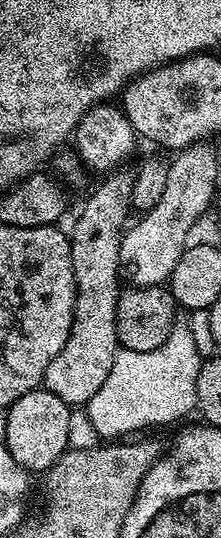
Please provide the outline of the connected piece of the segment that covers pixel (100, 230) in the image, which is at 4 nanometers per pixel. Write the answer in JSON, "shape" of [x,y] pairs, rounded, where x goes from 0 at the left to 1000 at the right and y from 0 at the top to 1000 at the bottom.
{"shape":[[[593,309],[498,318],[398,368],[312,431],[348,535],[344,578],[303,638],[217,678],[195,717],[317,755],[389,753],[471,706],[507,697],[529,673],[529,569],[548,541],[538,461],[602,398],[593,379],[615,327],[615,314]]]}

